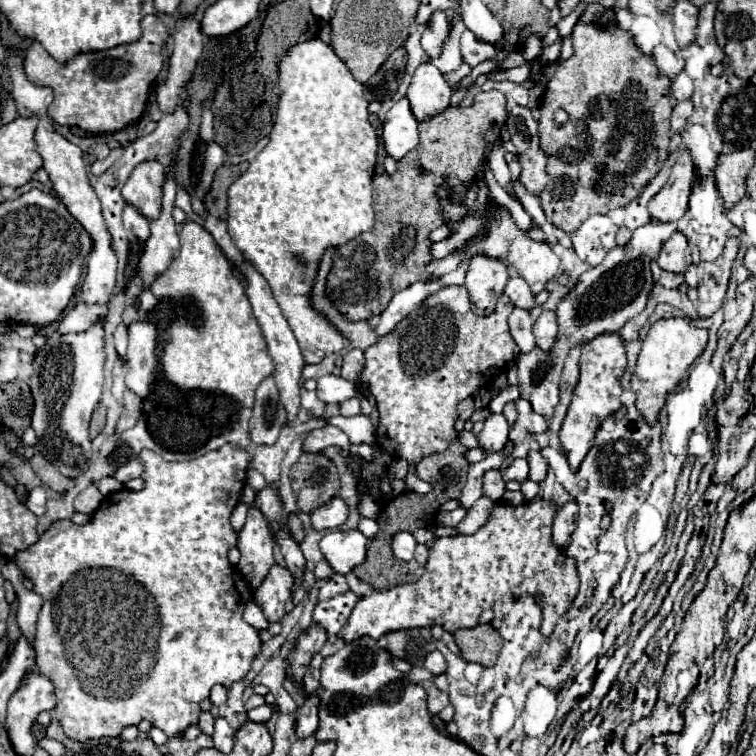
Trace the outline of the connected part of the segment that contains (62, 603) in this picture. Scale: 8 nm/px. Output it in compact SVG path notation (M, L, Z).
M223 445L221 449L209 451L197 459L181 461L181 463L169 463L161 455L147 449L141 451L139 457L145 463L145 471L141 475L145 481L143 491L121 489L117 493L111 493L103 499L99 509L91 515L89 523L75 525L67 519L55 521L49 525L49 529L39 537L35 545L15 555L15 563L21 575L31 579L35 585L33 591L43 597L43 607L39 611L37 631L33 641L35 653L37 653L37 667L39 667L37 671L55 685L55 697L57 697L55 717L61 721L65 735L81 743L89 739L101 739L101 737L119 737L119 733L125 727L137 725L143 719L159 727L167 737L179 737L189 725L197 723L201 713L199 703L209 697L211 687L217 683L231 687L235 681L245 679L253 659L261 651L259 631L243 621L243 609L245 609L245 603L253 597L253 591L249 591L249 585L245 583L245 579L241 579L241 573L227 559L227 551L237 545L237 533L233 531L229 517L235 505L239 503L251 455L235 445Z

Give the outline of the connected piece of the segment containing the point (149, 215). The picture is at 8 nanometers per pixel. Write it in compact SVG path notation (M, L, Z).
M145 161L129 175L121 197L125 203L137 207L145 219L153 221L161 213L161 197L165 183L165 167L157 161Z

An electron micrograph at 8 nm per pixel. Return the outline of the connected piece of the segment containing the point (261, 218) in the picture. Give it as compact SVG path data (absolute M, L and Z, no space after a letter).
M313 37L309 41L303 41L303 43L297 43L293 47L289 47L281 57L279 57L279 103L277 103L277 113L275 113L275 123L273 123L273 129L269 133L269 145L257 153L257 157L251 161L249 169L229 187L227 191L227 231L235 243L235 247L241 251L241 255L267 279L267 283L271 285L271 291L283 311L283 315L287 317L291 329L293 329L293 335L295 339L299 341L299 347L305 355L305 363L319 363L325 355L329 353L337 353L337 351L343 351L349 341L345 337L341 337L337 333L337 329L321 315L317 315L317 311L313 311L311 307L311 297L309 297L309 287L313 287L313 279L315 279L315 273L317 273L317 267L319 267L319 261L321 261L321 255L325 249L329 247L339 247L347 241L351 241L353 237L357 237L359 233L363 231L369 231L373 227L373 207L371 207L371 179L373 179L373 173L375 173L375 159L377 159L377 135L375 135L375 129L371 127L369 123L369 111L367 111L367 105L369 101L363 97L363 85L355 81L355 77L351 75L347 63L335 55L335 51L325 43L321 41L319 37Z

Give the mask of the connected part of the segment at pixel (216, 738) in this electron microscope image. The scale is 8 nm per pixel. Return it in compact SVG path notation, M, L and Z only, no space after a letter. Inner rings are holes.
M219 717L215 721L215 733L211 735L215 749L221 753L229 753L233 749L233 735L235 735L235 731L229 727L229 723Z

